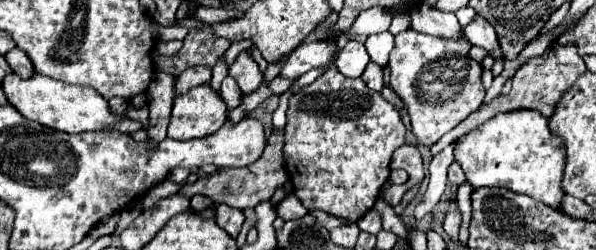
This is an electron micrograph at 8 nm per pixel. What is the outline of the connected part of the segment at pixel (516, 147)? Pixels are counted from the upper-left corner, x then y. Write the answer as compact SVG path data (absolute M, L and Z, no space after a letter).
M515 110L515 112L503 112L503 114L493 116L491 120L487 120L485 124L481 124L479 128L475 128L473 132L469 132L467 136L463 136L457 142L455 160L461 164L467 180L473 188L503 186L517 194L527 194L533 200L539 200L555 210L561 208L561 202L565 196L561 182L563 182L567 152L563 150L563 142L559 142L559 136L551 134L551 130L547 126L547 118L543 114L539 114L537 110Z

